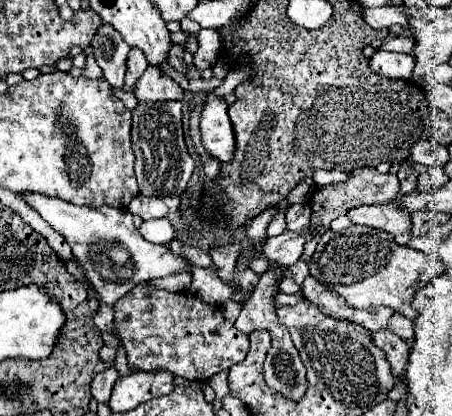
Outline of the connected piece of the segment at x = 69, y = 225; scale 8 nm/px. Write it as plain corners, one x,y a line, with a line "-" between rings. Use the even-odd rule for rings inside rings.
28,193
24,199
42,215
42,219
60,233
72,247
72,255
82,263
88,279
100,295
100,303
112,307
120,297
124,297
134,285
150,279
160,279
176,273
190,271
190,263
174,255
164,245
148,243
132,223
128,209
116,207
78,207
62,199
44,197
38,193

